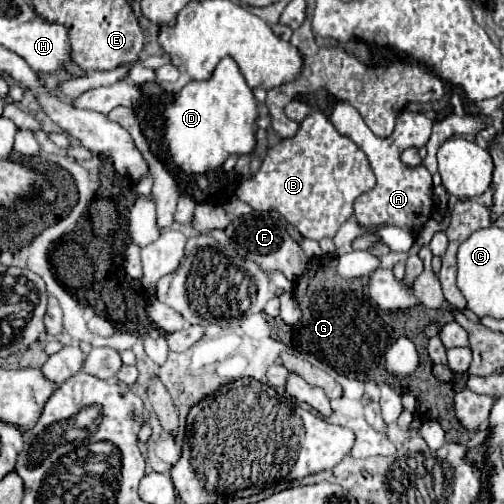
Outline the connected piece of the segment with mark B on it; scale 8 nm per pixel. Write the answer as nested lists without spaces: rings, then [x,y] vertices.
[[[312,113],[308,115],[296,133],[296,137],[280,141],[278,145],[268,149],[266,159],[262,161],[260,171],[250,177],[248,181],[242,181],[236,195],[240,201],[248,203],[252,209],[258,211],[278,211],[286,217],[290,225],[294,225],[304,237],[320,241],[322,237],[334,237],[340,225],[354,213],[354,197],[370,191],[376,183],[374,171],[366,159],[366,155],[344,135],[340,135],[330,119],[324,113]]]

